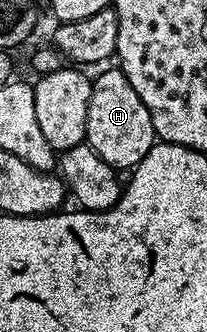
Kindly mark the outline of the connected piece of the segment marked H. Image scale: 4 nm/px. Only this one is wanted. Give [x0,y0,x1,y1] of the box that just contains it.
[86,68,157,171]

